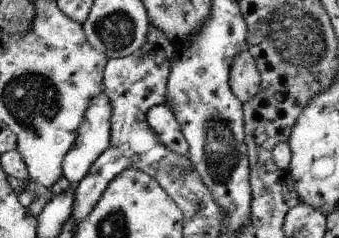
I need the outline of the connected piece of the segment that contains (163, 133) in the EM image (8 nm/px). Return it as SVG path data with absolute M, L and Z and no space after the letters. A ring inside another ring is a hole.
M153 103L145 111L149 127L157 134L159 141L177 155L188 155L188 142L175 114L165 103Z

